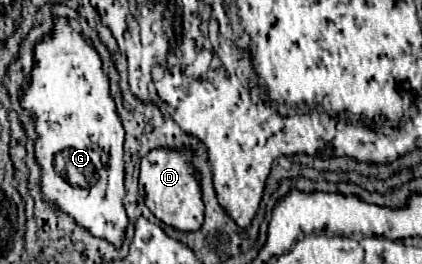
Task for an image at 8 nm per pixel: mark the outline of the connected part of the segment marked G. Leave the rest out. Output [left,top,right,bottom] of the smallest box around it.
[22,17,128,247]

